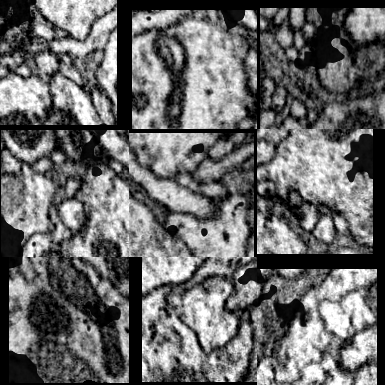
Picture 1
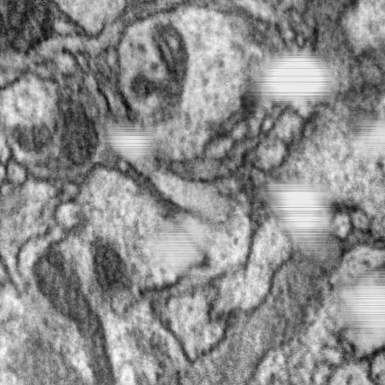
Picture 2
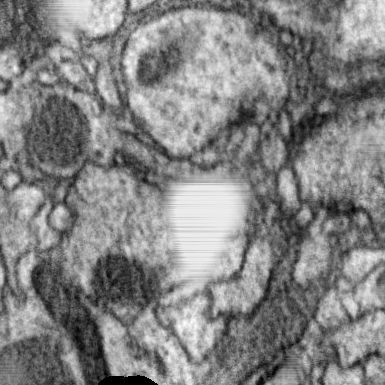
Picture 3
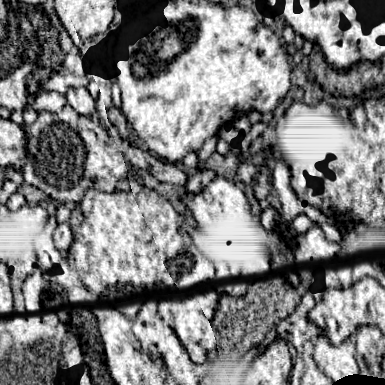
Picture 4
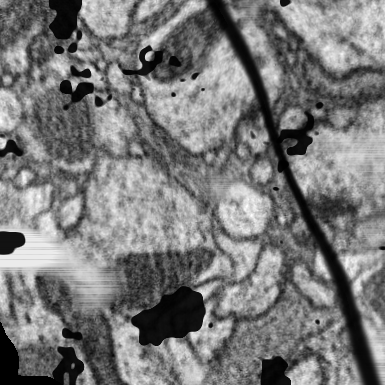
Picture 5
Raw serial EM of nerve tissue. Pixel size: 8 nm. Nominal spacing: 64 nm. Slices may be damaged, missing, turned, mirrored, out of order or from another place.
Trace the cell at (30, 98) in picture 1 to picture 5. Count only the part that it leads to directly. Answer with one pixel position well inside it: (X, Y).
(2, 111)

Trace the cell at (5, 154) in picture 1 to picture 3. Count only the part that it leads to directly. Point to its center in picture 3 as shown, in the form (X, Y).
(10, 180)

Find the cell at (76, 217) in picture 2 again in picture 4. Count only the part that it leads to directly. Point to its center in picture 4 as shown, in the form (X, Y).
(64, 236)

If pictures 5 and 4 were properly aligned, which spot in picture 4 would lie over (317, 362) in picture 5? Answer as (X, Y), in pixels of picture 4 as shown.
(285, 347)

